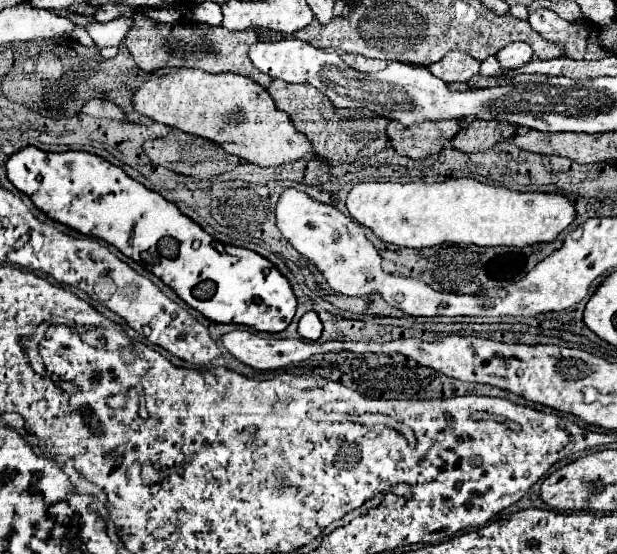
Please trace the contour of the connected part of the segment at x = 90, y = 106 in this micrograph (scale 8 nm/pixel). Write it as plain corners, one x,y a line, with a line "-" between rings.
90,100
82,106
82,112
88,116
100,116
100,118
116,118
116,120
126,120
126,114
108,100

